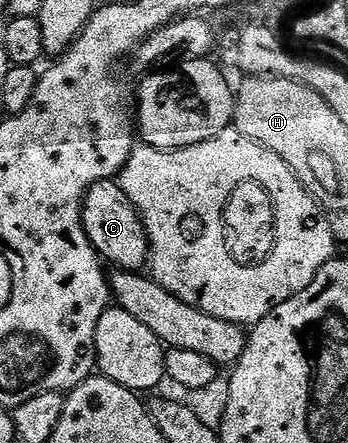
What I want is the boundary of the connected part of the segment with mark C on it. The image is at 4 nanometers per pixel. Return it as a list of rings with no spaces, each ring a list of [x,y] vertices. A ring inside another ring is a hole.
[[[116,179],[95,182],[95,186],[91,186],[87,190],[87,194],[81,202],[81,221],[91,246],[106,265],[112,266],[114,264],[112,267],[122,272],[141,272],[148,265],[149,239],[147,238],[147,230],[143,226],[141,215],[131,202],[131,198],[127,198],[127,194],[123,194],[121,185]]]

